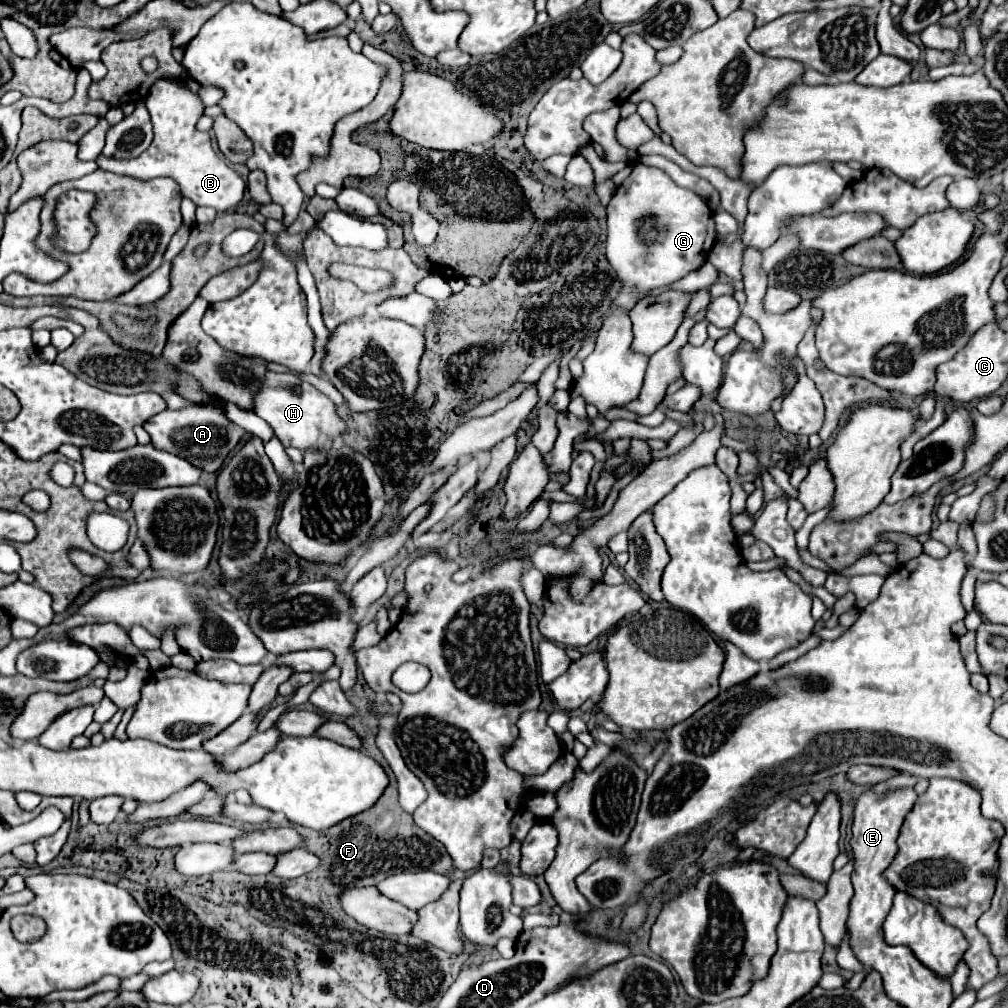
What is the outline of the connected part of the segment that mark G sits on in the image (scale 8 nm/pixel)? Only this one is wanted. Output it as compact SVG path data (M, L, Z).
M636 165L608 203L606 259L624 283L611 307L630 310L648 291L666 287L698 269L714 237L712 211L694 191L678 187L658 167Z

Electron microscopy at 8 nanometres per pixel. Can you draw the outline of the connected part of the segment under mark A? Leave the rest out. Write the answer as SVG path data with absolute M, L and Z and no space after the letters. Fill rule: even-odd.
M190 405L180 411L166 409L154 417L150 417L144 423L144 429L152 437L152 445L158 447L160 451L170 451L192 465L204 469L204 471L218 471L220 465L224 463L226 455L238 445L238 441L244 437L244 431L234 427L232 421L220 413L214 407L204 407L204 405Z

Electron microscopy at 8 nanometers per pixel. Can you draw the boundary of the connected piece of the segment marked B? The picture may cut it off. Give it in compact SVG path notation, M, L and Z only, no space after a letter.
M158 79L158 83L150 87L150 95L146 97L146 109L154 125L154 141L148 151L134 159L110 159L106 155L100 155L96 163L106 171L142 181L154 177L172 177L180 185L182 195L188 197L194 205L214 207L218 213L222 213L242 201L246 185L244 179L216 155L210 135L196 129L198 119L204 115L204 103L198 95L186 93L188 91L177 82Z

